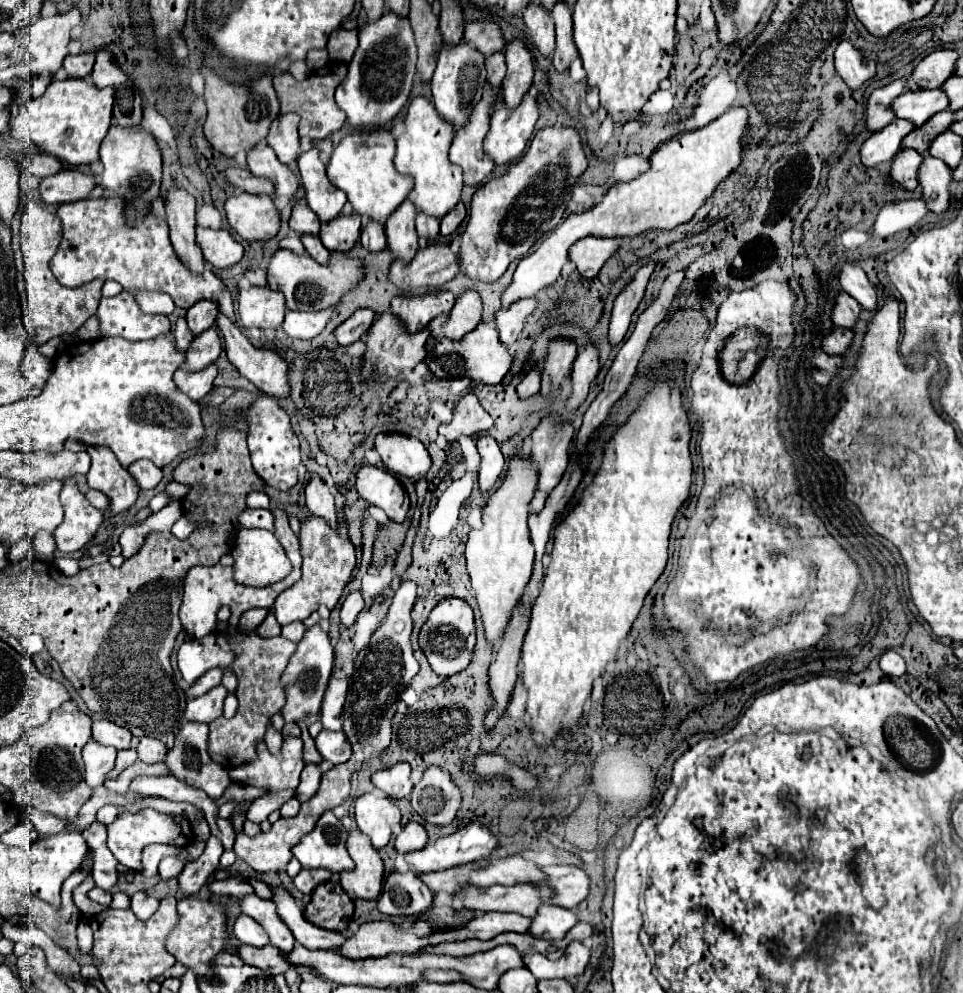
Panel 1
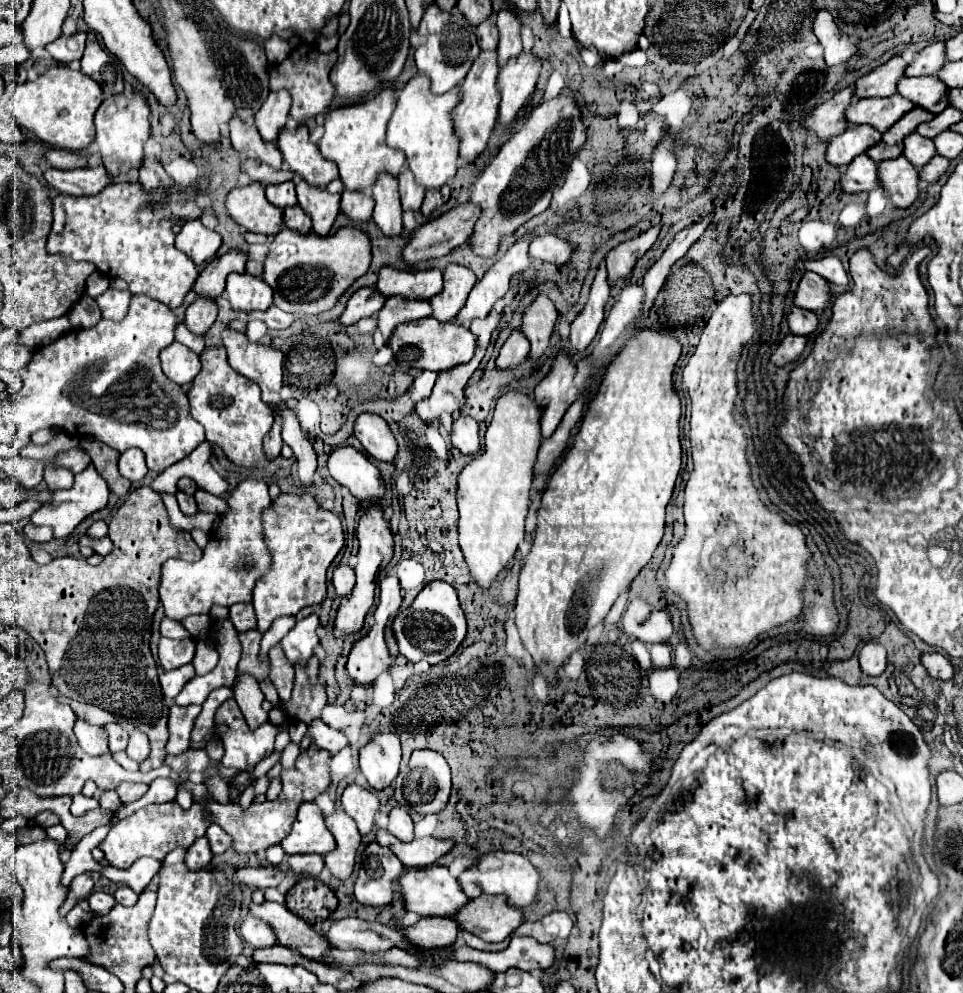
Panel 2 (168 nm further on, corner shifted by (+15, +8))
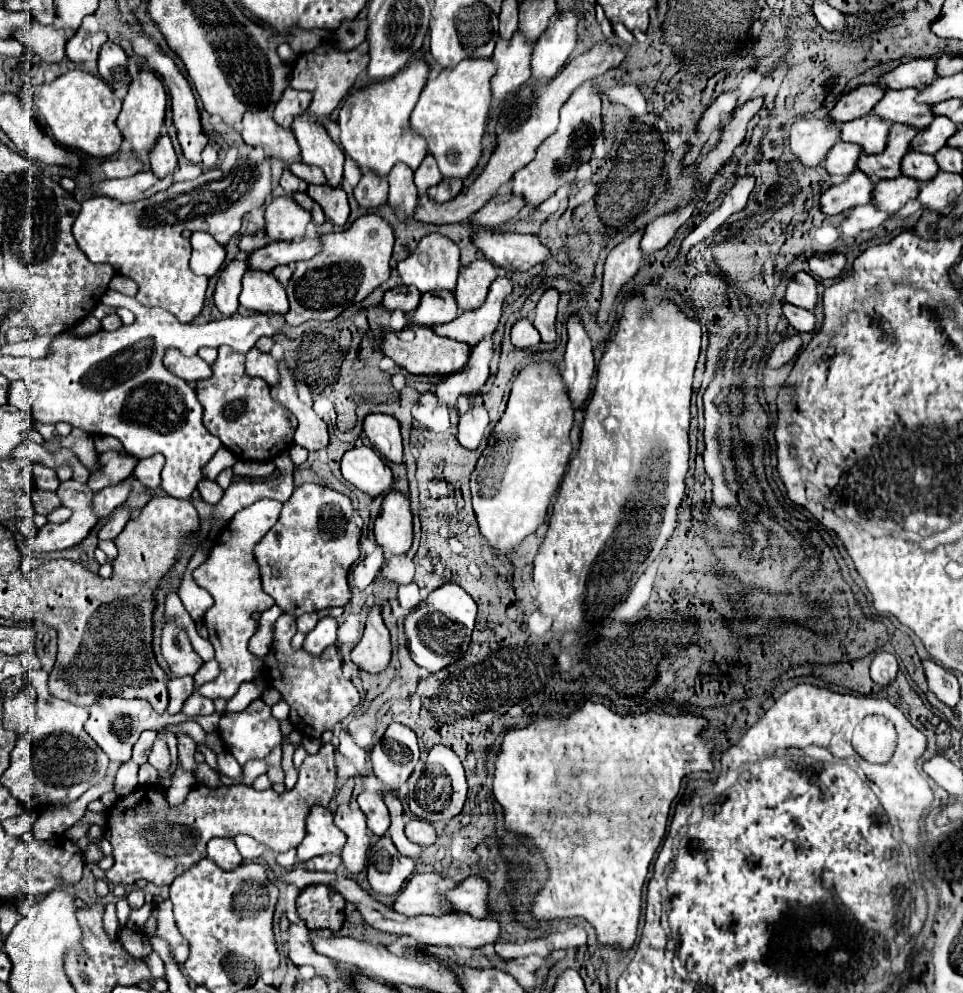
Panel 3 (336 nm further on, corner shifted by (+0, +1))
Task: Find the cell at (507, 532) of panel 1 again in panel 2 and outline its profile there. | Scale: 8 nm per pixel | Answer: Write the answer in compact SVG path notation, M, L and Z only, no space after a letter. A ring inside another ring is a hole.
M522 391L502 393L486 429L482 453L466 463L458 475L460 547L472 577L482 589L488 589L494 583L524 541L532 465L536 465L536 453L542 441L540 417L542 409L532 401L532 395Z

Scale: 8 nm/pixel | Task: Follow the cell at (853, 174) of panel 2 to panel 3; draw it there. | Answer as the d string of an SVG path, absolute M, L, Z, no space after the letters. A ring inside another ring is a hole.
M853 172L845 182L831 186L821 194L821 210L829 216L845 212L849 208L869 204L873 200L875 180L865 172Z

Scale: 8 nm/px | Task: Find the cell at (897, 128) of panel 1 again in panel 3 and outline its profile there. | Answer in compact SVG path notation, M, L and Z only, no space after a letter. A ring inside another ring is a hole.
M839 142L835 144L835 148L831 148L823 166L833 178L845 178L857 170L857 162L861 154L863 154L863 148L859 148L859 144Z

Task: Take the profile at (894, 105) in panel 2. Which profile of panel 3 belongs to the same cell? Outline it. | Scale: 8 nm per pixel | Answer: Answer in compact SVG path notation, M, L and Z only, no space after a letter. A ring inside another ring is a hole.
M867 114L843 124L841 140L855 142L865 148L865 154L879 154L887 146L887 136L891 130L891 120L879 118L877 114Z

